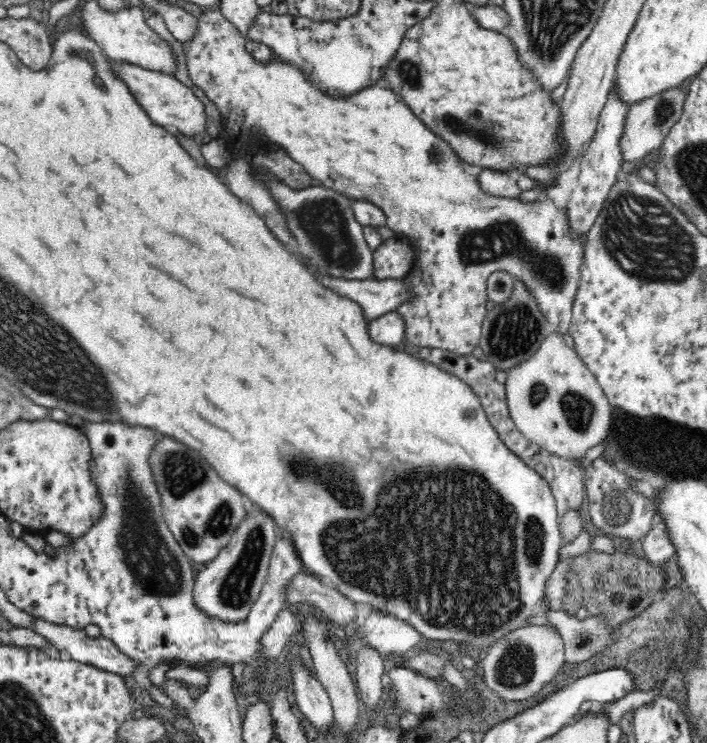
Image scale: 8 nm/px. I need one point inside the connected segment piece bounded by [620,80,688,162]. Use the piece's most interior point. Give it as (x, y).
(648, 122)

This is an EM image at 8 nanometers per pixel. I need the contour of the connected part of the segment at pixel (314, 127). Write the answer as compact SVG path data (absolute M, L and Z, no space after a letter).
M194 9L194 12L197 17L197 29L192 39L182 42L185 50L187 50L185 53L190 56L185 67L189 72L191 81L199 86L206 93L206 96L214 101L214 104L217 104L223 118L223 135L227 138L238 138L238 135L240 135L243 145L248 144L248 142L251 144L252 141L274 140L274 144L282 146L298 164L305 168L305 171L312 179L321 180L324 187L334 189L352 200L367 201L378 206L384 211L388 228L393 230L395 234L402 234L410 240L410 246L415 252L417 270L408 277L409 280L412 280L413 288L416 289L417 300L414 303L406 303L405 306L395 308L397 314L402 315L406 323L405 343L413 347L439 348L456 354L470 354L474 347L479 344L482 325L489 311L486 308L486 302L489 299L487 297L487 280L496 271L508 272L517 282L522 283L522 287L530 293L530 298L538 305L538 310L548 319L554 332L562 336L569 332L573 304L581 281L581 266L585 262L585 237L580 237L576 232L572 232L564 206L556 205L554 201L546 196L534 203L506 196L492 196L481 187L481 181L478 180L478 177L468 174L462 168L462 164L460 164L461 157L458 156L452 145L448 144L448 141L441 136L432 134L424 126L424 123L418 120L412 109L392 89L384 89L374 85L365 88L364 91L357 92L356 95L350 95L344 99L330 100L330 96L322 94L322 91L318 91L318 87L314 88L314 83L310 83L310 80L302 76L302 72L296 70L296 67L291 67L290 64L280 63L276 59L272 61L270 66L257 64L246 52L246 38L242 38L242 35L234 30L234 27L226 21L220 11L197 12Z

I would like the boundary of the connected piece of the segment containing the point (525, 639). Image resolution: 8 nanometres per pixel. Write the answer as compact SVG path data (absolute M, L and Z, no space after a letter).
M532 625L510 632L506 640L498 640L482 660L482 676L486 686L504 700L528 700L555 678L564 662L564 641L554 626Z

